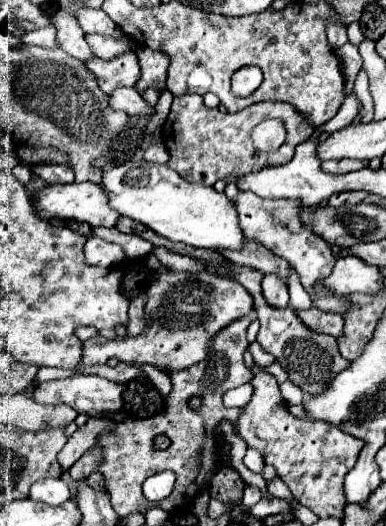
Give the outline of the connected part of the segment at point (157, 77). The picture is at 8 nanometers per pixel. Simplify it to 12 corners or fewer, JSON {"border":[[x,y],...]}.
{"border":[[138,47],[140,83],[136,91],[152,85],[166,89],[168,59],[162,51]]}

